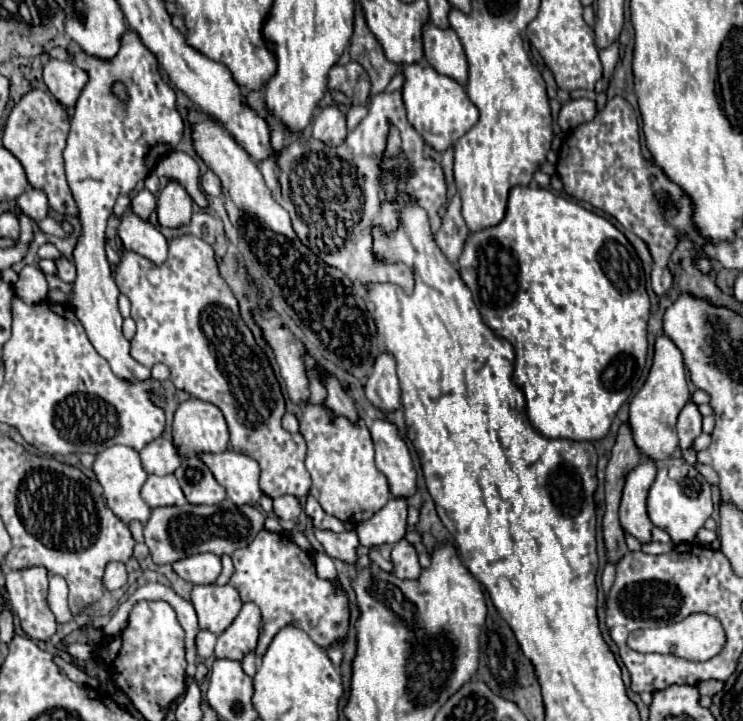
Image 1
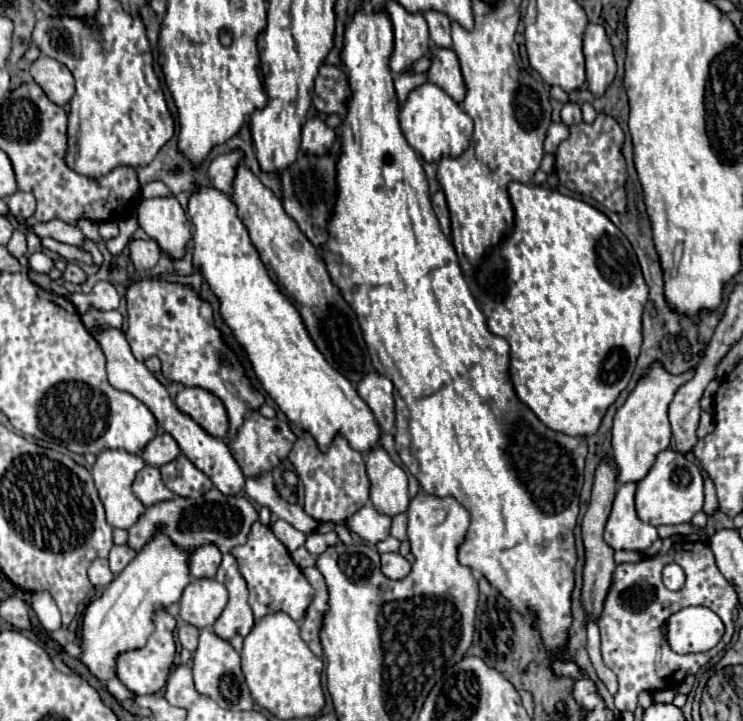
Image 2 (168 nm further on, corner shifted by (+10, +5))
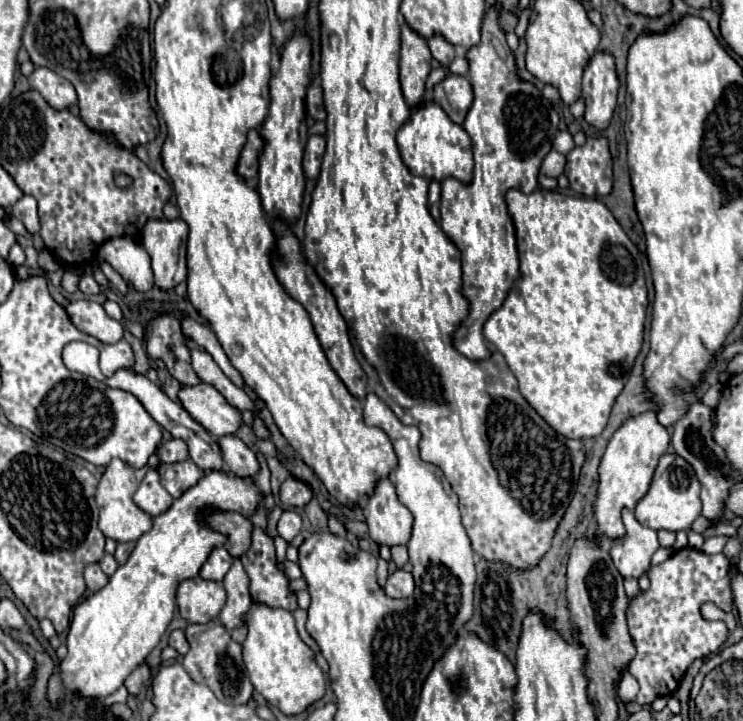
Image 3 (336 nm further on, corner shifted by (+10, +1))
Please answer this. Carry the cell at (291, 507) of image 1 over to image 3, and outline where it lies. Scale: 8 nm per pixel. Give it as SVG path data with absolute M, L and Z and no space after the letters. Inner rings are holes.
M294 477L286 479L280 487L280 501L286 507L300 507L302 509L310 499L312 499L312 489Z

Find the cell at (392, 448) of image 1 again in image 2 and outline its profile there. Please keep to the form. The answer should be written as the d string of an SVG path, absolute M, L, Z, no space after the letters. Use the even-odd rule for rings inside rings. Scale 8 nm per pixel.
M374 447L366 453L366 473L370 479L370 501L376 511L388 517L406 513L410 503L408 477L388 457L384 447Z

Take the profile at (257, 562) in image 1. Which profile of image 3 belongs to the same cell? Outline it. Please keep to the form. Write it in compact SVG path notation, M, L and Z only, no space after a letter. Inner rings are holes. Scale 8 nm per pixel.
M254 527L252 531L252 545L248 547L248 551L240 557L248 577L250 577L250 595L254 603L266 605L266 607L282 607L288 611L296 611L298 609L298 599L296 599L296 591L292 591L290 587L290 579L286 577L286 573L282 569L278 569L276 563L276 551L274 551L274 543L268 537L266 531L262 531L260 527Z

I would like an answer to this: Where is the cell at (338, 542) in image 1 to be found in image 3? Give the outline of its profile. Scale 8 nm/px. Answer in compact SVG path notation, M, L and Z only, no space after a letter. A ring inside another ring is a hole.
M234 435L220 437L220 449L226 463L226 471L234 473L236 477L256 477L260 473L260 463L256 455Z

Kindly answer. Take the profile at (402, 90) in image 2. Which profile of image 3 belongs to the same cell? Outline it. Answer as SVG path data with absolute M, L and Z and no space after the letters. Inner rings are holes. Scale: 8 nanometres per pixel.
M444 67L430 71L430 75L428 75L428 79L426 79L426 95L428 95L428 97L432 95L432 87L434 87L438 81L442 81L446 75L448 75L448 69L444 69Z

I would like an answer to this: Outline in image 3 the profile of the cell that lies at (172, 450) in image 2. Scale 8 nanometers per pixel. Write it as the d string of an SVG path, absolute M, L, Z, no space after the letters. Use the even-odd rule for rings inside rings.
M180 439L164 441L156 453L158 453L160 463L178 463L178 461L186 461L188 459L188 447Z

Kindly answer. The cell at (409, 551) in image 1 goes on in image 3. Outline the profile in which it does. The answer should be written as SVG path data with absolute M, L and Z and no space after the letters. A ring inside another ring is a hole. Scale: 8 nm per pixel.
M398 569L398 571L394 571L394 573L388 575L384 591L390 597L408 597L414 591L414 579L412 579L410 573Z

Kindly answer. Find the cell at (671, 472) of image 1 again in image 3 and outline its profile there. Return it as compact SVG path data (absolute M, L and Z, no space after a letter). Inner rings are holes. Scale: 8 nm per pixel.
M674 453L662 455L648 493L638 501L634 509L636 519L654 531L660 531L660 529L682 531L682 529L688 529L700 513L702 513L700 483L692 471L692 465L678 455L674 457Z

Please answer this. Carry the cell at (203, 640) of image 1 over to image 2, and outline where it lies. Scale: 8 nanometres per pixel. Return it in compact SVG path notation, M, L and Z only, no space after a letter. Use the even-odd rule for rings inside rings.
M182 625L178 627L178 641L184 649L188 649L190 653L196 651L196 643L198 643L198 629L194 625Z

